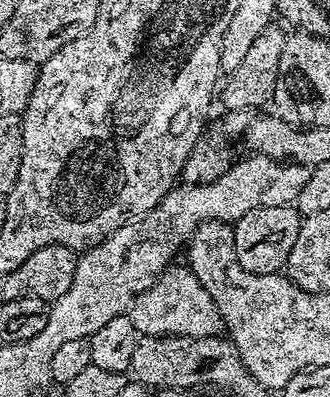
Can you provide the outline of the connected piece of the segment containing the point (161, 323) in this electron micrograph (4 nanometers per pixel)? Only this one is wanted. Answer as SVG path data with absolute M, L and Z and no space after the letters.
M169 267L157 277L145 293L132 302L127 316L134 323L137 334L146 337L215 337L221 332L222 322L214 307L214 299L198 283L187 267Z

